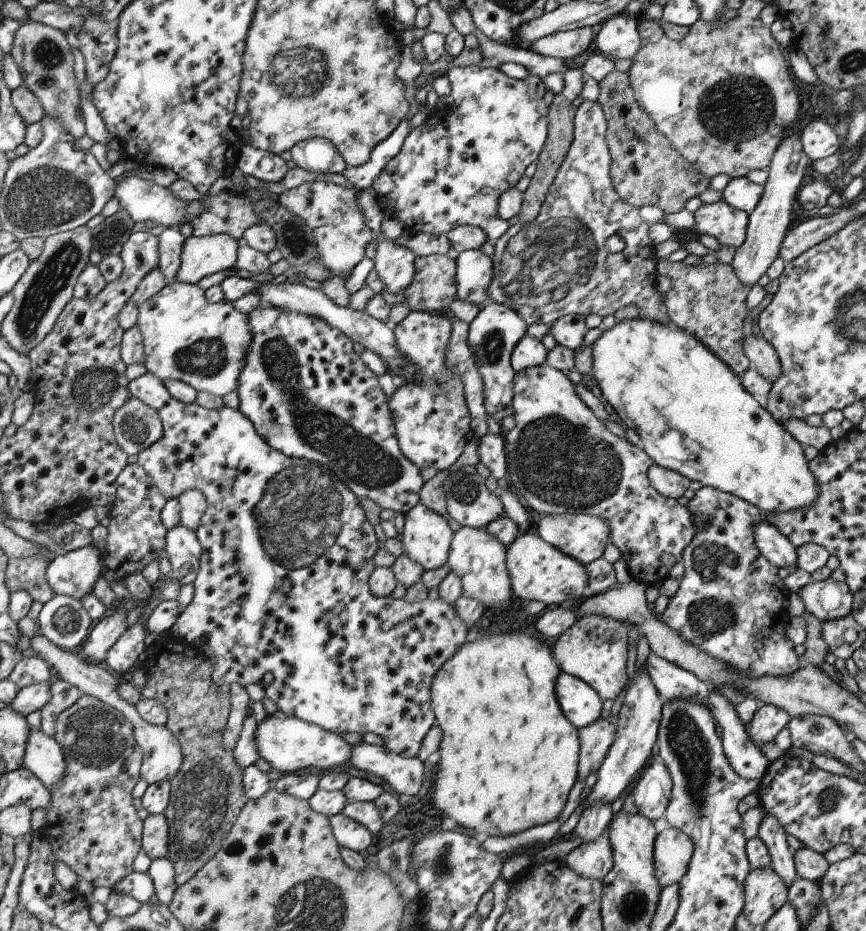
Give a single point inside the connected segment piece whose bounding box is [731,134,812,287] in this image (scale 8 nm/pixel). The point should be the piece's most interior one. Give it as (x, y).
(769, 222)

